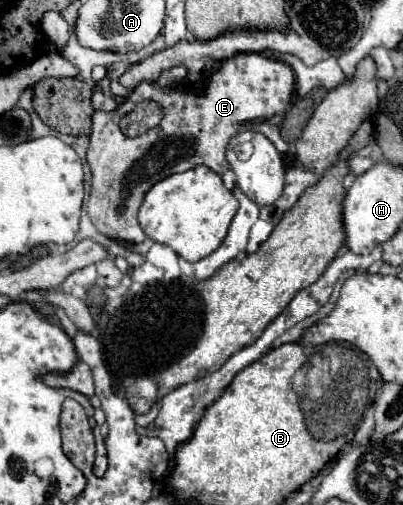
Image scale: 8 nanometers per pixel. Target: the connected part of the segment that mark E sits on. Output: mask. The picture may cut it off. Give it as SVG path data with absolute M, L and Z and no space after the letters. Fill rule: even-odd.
M245 54L229 58L211 76L203 96L187 92L181 78L187 76L183 66L163 72L155 82L139 84L133 94L113 112L95 112L89 134L87 162L93 174L91 198L87 212L91 222L107 238L125 242L143 242L145 232L137 222L137 210L145 192L159 180L195 168L199 164L209 166L217 174L229 170L225 160L225 148L237 134L243 122L267 120L279 124L295 92L295 74L289 64L267 58L265 54ZM141 100L155 100L163 108L163 120L137 138L129 138L121 132L119 120L129 114Z

